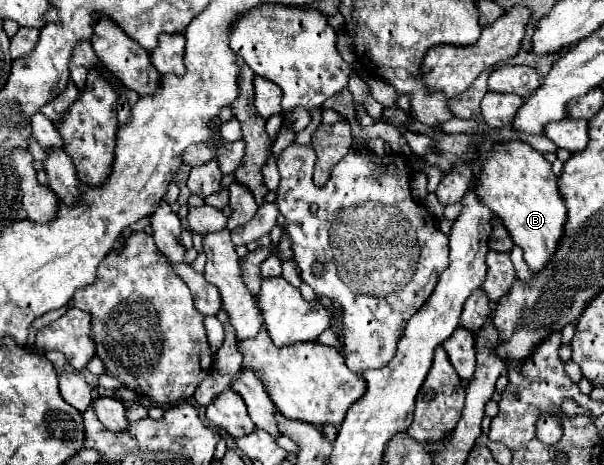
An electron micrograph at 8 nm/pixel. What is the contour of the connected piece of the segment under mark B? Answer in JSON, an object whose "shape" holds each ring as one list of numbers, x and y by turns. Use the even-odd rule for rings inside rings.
{"shape":[[521,140,493,144,485,154,475,154,481,160,477,176,477,194,507,226,513,242,523,248,525,262,533,276,547,268,555,250,559,248,563,226,567,220,567,206,559,192,557,176,541,152,533,150]]}

